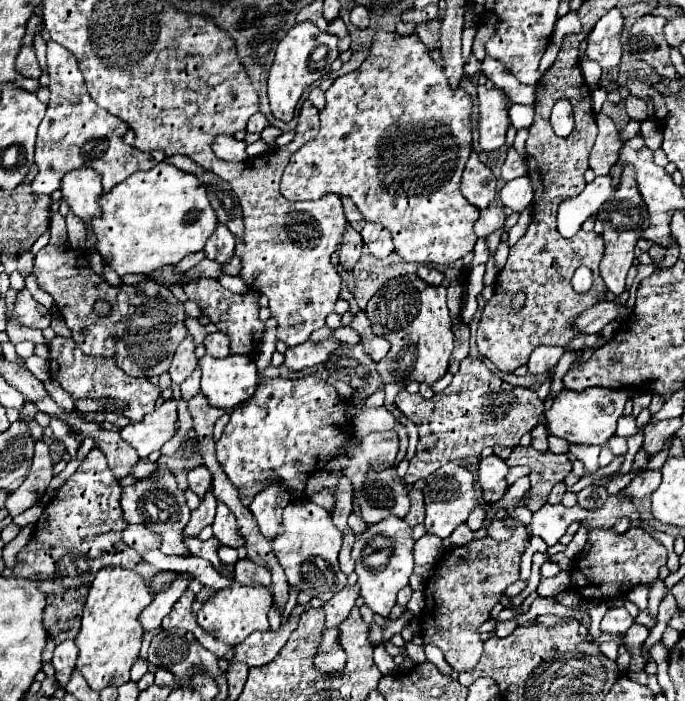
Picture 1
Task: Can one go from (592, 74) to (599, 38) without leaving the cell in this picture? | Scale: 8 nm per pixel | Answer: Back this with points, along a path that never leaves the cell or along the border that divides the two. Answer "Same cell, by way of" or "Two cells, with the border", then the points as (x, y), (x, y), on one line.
Two cells, with the border (585, 54), (588, 56), (588, 59), (591, 59), (592, 61), (595, 61), (598, 65), (600, 65), (602, 71)

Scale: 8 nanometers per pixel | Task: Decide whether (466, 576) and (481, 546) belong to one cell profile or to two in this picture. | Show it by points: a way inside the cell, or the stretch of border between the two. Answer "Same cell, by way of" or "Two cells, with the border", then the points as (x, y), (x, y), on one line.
Same cell, by way of (470, 560)

